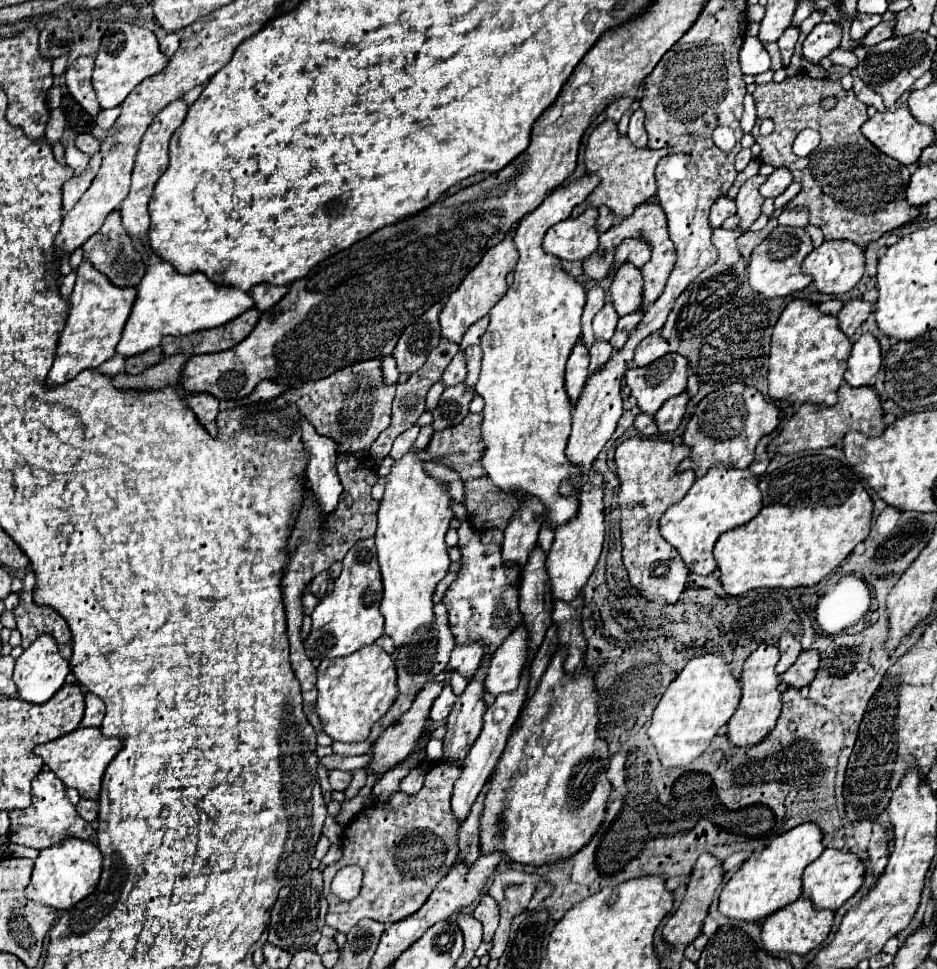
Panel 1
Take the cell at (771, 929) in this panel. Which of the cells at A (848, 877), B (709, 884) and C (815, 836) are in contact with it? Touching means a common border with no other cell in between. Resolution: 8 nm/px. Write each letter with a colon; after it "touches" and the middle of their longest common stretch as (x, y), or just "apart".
A: touches (816, 908)
B: apart
C: touches (784, 906)

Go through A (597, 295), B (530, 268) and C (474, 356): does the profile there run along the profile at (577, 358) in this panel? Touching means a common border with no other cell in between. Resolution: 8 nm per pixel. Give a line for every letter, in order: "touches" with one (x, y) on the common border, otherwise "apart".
A: touches (584, 344)
B: touches (564, 373)
C: apart

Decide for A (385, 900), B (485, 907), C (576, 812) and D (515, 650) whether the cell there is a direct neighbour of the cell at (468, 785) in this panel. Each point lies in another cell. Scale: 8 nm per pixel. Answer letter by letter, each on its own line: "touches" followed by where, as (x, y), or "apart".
A: touches (451, 797)
B: apart
C: touches (502, 751)
D: touches (517, 687)

